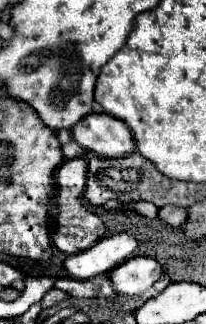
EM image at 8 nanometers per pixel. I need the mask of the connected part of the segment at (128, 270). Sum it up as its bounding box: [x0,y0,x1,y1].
[108,257,162,295]

